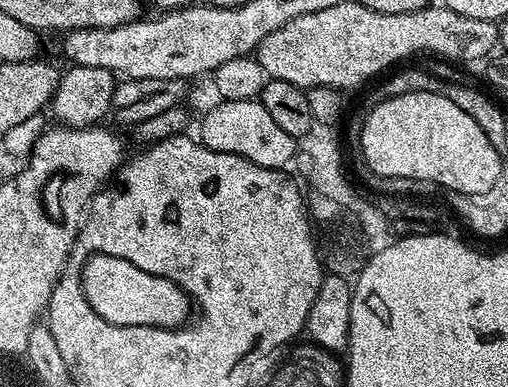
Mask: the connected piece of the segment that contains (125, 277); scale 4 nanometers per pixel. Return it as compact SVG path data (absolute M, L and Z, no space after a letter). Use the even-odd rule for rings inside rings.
M102 253L87 257L82 268L82 292L92 310L113 325L176 328L189 321L190 308L192 312L190 297L174 280L148 274L128 259Z

